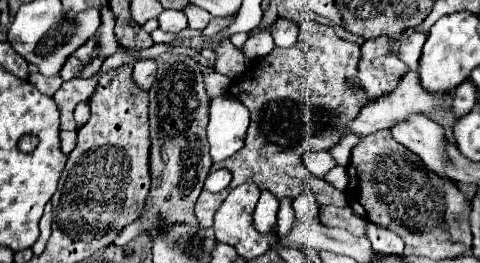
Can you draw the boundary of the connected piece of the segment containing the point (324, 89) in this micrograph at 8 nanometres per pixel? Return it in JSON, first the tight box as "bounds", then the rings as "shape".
{"bounds":[195,22,367,228],"shape":[[[301,22],[295,46],[273,48],[265,58],[251,62],[255,64],[251,72],[231,80],[229,94],[251,110],[251,126],[245,134],[245,146],[235,156],[213,163],[210,168],[210,171],[226,168],[233,172],[233,180],[219,194],[201,192],[195,206],[195,216],[201,228],[211,228],[213,216],[227,194],[243,182],[255,182],[259,190],[267,190],[271,194],[277,192],[277,200],[295,200],[299,194],[309,190],[319,206],[347,206],[343,192],[333,190],[325,180],[313,178],[301,158],[309,150],[329,150],[335,146],[341,138],[343,124],[351,122],[367,104],[367,96],[359,88],[353,90],[345,84],[357,74],[357,58],[359,46],[337,38],[331,26]]]}

